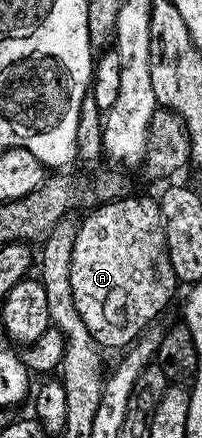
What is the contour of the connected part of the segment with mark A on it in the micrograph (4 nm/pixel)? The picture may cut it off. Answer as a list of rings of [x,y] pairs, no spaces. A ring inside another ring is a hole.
[[[135,196],[129,200],[123,199],[116,198],[100,203],[95,206],[95,209],[87,217],[82,217],[77,230],[77,238],[73,242],[73,262],[69,266],[69,286],[73,288],[73,302],[77,306],[77,314],[81,318],[81,322],[85,322],[85,326],[91,332],[91,339],[103,350],[108,350],[107,348],[120,348],[120,350],[123,350],[134,344],[144,332],[154,325],[151,323],[158,318],[159,312],[166,310],[167,303],[174,298],[175,287],[177,287],[177,281],[173,274],[173,262],[169,262],[169,246],[165,234],[165,222],[159,209],[159,200],[155,198],[153,200],[138,200]]]

